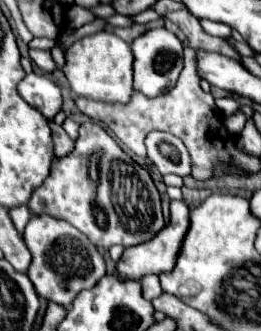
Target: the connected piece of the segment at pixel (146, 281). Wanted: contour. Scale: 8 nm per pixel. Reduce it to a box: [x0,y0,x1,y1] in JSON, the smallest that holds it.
[141,275,161,301]

